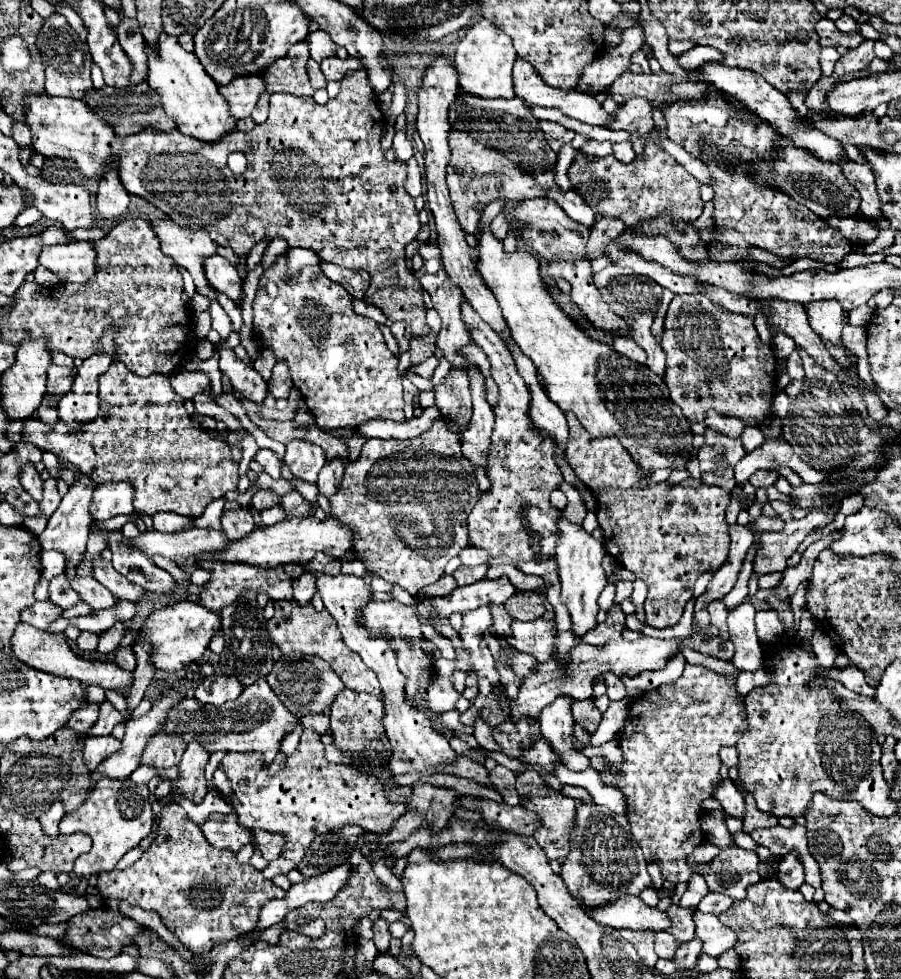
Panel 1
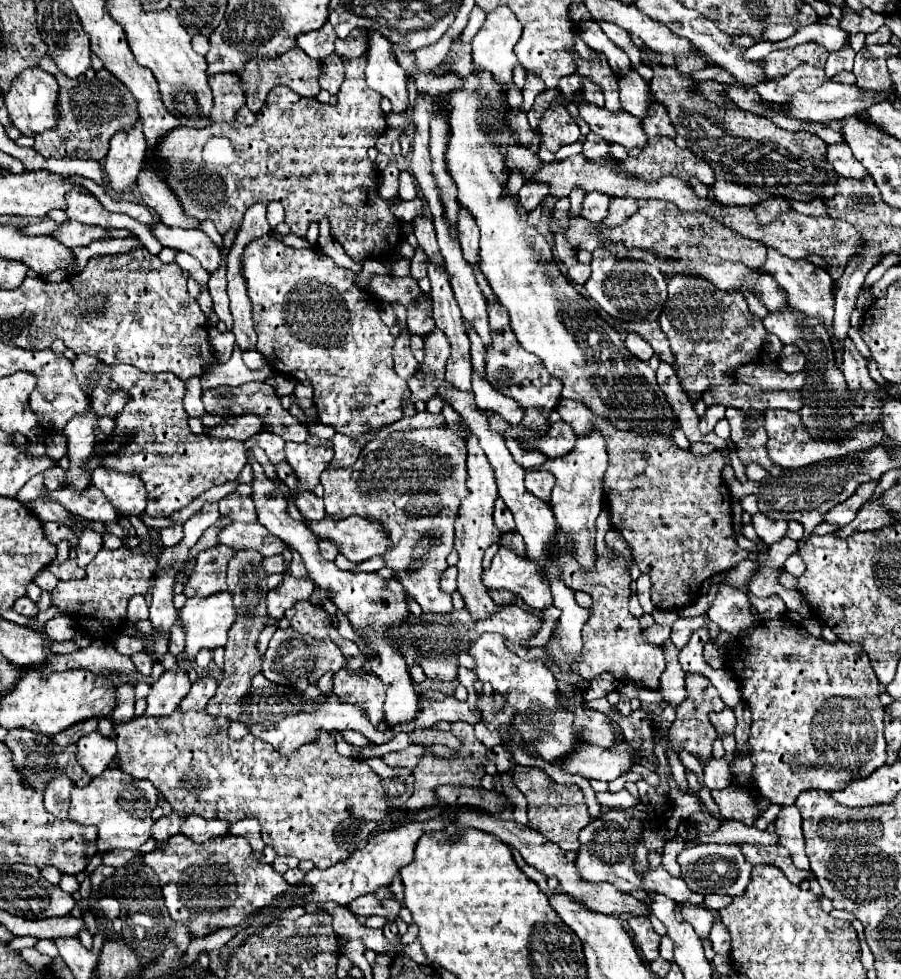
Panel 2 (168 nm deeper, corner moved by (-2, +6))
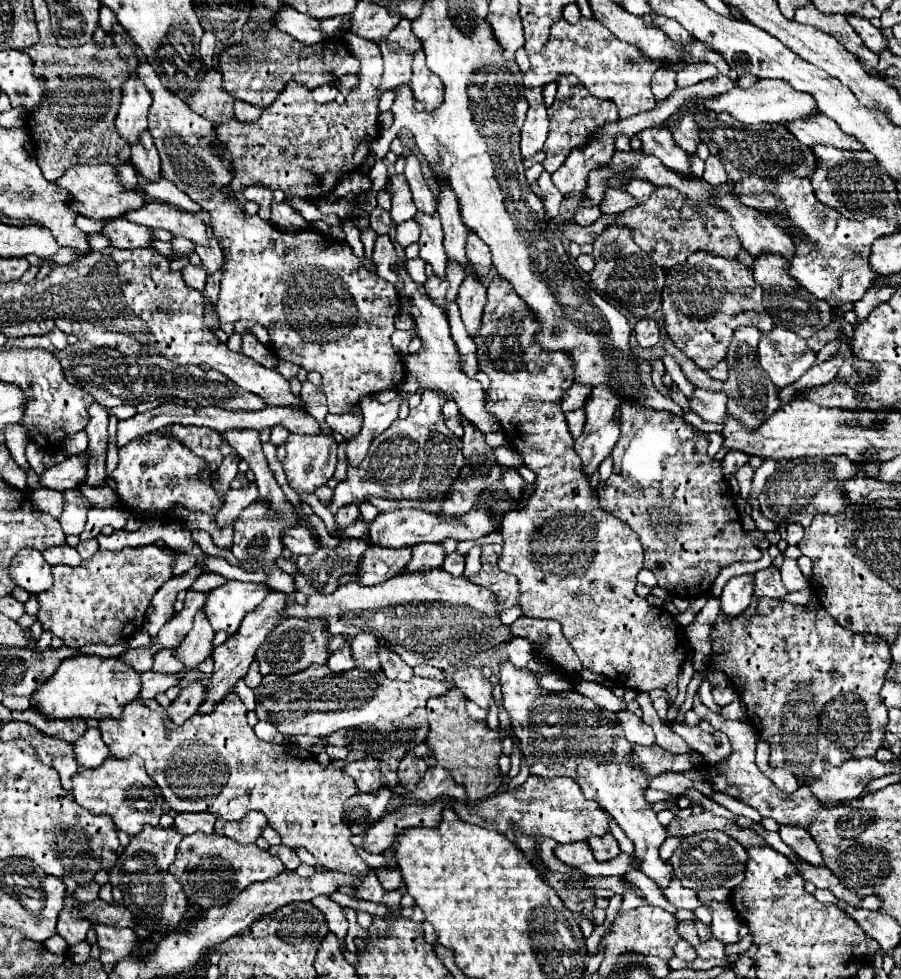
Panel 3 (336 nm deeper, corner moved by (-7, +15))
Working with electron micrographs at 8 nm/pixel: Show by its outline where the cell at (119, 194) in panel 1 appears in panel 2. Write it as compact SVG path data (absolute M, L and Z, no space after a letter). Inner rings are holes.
M137 122L129 132L117 132L111 138L109 152L103 160L103 172L109 188L115 194L123 194L137 184L137 176L145 164L147 142Z

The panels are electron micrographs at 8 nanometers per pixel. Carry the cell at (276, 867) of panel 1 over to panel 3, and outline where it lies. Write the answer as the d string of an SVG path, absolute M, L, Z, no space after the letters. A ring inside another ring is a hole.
M274 845L274 847L270 847L268 851L282 861L282 865L284 865L286 871L296 871L296 869L298 869L300 859L298 859L298 855L296 855L290 847L286 847L286 845Z

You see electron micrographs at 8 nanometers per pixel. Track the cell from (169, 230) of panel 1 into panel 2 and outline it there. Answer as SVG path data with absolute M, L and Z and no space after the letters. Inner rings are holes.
M141 170L137 186L145 204L159 214L159 220L163 220L165 226L169 228L179 226L187 230L199 228L201 222L197 218L185 216L179 200L175 198L175 194L171 194L167 182L159 174L149 174L149 170Z

